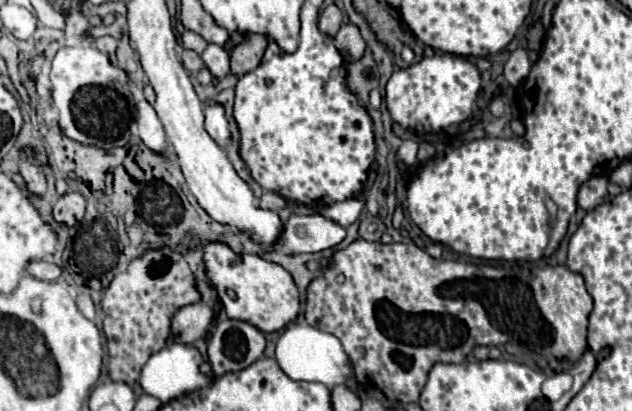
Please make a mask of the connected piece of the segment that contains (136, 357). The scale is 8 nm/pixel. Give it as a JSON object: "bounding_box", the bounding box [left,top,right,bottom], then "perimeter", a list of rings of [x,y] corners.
{"bounding_box":[102,246,200,386],"perimeter":[[[162,246],[156,250],[146,250],[142,256],[134,258],[124,272],[114,276],[102,296],[110,378],[132,386],[148,358],[166,346],[172,334],[172,316],[182,306],[196,302],[200,302],[200,292],[182,254]]]}

